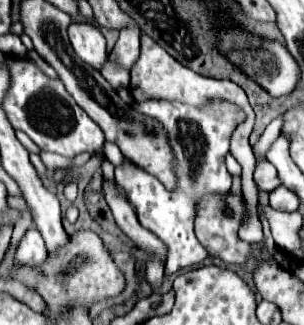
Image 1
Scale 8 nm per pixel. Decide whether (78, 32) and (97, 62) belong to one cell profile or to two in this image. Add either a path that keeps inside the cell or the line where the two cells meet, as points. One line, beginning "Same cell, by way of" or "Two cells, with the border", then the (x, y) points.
Same cell, by way of (82, 51)

